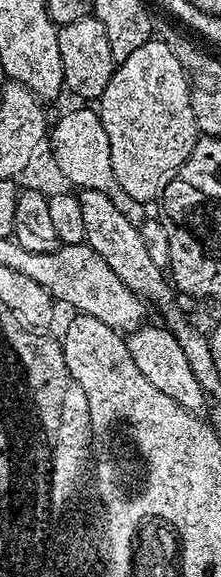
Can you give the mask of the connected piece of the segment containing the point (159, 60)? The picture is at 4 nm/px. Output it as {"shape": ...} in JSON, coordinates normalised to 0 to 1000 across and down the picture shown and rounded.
{"shape":[[[706,64],[629,78],[484,140],[448,173],[448,198],[466,224],[484,224],[502,293],[548,322],[548,338],[620,352],[724,347],[747,322],[805,303],[900,239],[824,97]]]}

